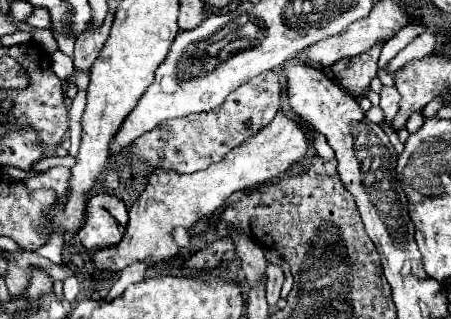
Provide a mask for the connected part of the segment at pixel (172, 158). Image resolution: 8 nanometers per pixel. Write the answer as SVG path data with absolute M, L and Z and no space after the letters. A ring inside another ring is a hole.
M265 72L263 76L255 76L241 88L237 88L219 110L187 114L181 118L171 118L153 128L151 132L139 136L133 142L133 148L127 154L127 160L133 158L147 160L153 168L167 168L181 174L191 174L207 168L213 162L225 158L235 146L255 136L263 126L267 126L279 110L281 100L281 84L275 72Z

